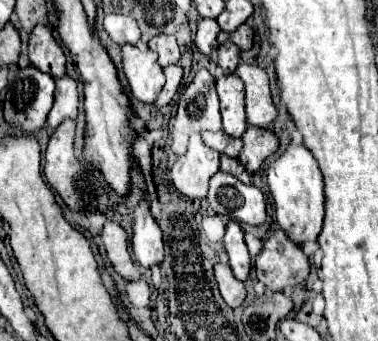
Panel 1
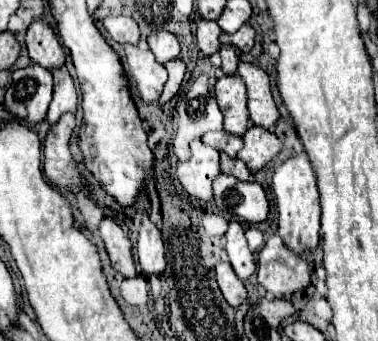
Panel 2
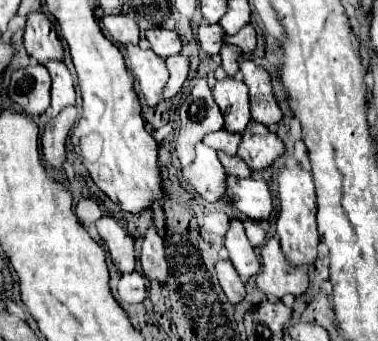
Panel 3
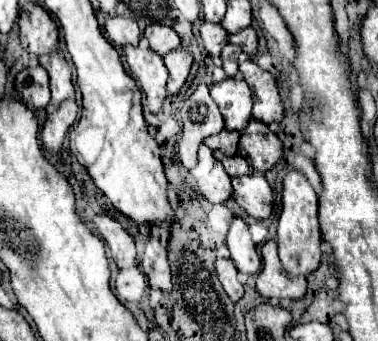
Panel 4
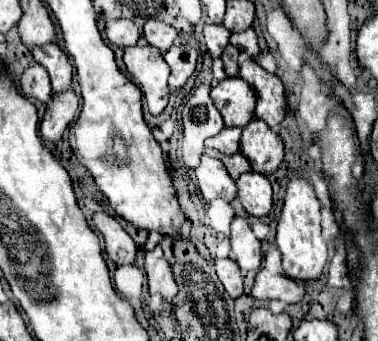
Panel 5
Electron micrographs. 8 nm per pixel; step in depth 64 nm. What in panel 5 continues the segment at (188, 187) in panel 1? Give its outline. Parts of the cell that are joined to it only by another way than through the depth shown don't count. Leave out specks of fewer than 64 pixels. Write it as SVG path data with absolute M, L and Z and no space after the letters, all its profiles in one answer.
M204 154L202 164L194 172L198 180L198 190L208 202L214 198L224 198L226 202L232 202L236 198L236 182L228 176L228 170L220 160Z

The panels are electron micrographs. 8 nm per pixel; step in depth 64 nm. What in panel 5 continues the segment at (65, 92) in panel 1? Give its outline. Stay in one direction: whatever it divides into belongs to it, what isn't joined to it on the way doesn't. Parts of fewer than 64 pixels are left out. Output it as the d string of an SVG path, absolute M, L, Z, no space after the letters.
M56 42L44 44L40 48L34 48L32 56L34 56L34 60L38 64L42 64L48 70L54 92L62 92L64 88L70 88L72 66L68 62L68 56L60 50L60 46Z

